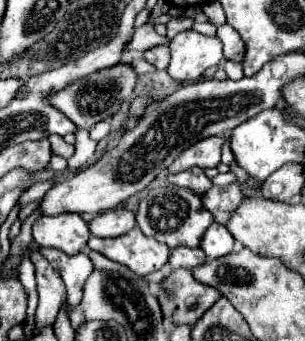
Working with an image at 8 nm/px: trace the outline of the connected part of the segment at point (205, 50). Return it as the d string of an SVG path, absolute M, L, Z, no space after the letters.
M185 30L177 34L171 42L171 62L169 62L169 76L185 82L185 80L199 80L203 70L209 66L219 64L223 58L223 44L221 40L203 36L195 30Z

